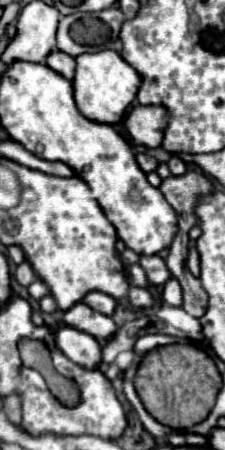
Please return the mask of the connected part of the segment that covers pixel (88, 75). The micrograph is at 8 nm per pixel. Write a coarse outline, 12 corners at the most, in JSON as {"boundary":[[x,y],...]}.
{"boundary":[[115,50],[77,56],[79,112],[117,124],[139,74]]}

